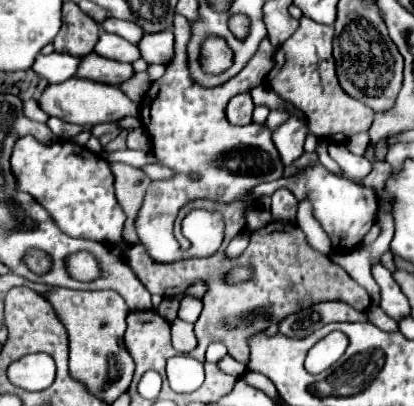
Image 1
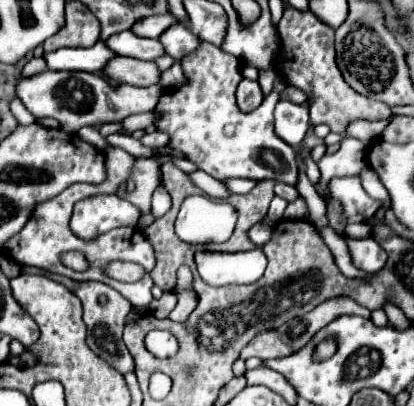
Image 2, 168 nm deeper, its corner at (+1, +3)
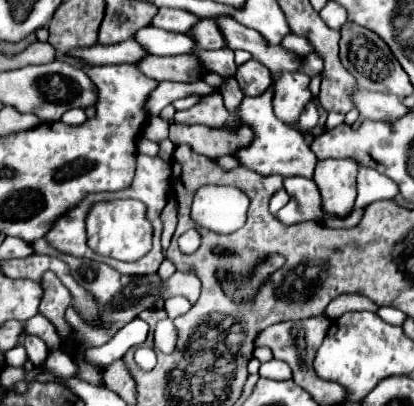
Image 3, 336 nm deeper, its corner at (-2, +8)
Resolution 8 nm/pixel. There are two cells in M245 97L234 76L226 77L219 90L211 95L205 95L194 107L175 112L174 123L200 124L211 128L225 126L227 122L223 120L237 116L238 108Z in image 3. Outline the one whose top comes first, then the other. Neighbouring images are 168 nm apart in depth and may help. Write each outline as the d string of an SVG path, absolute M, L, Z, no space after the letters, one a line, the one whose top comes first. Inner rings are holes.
M234 76L226 77L226 81L219 92L222 93L224 108L228 111L229 116L237 116L238 108L246 96Z
M219 90L214 91L211 95L205 95L194 107L177 111L174 115L174 123L200 124L211 128L225 126L227 122L223 122L223 120L230 119Z

